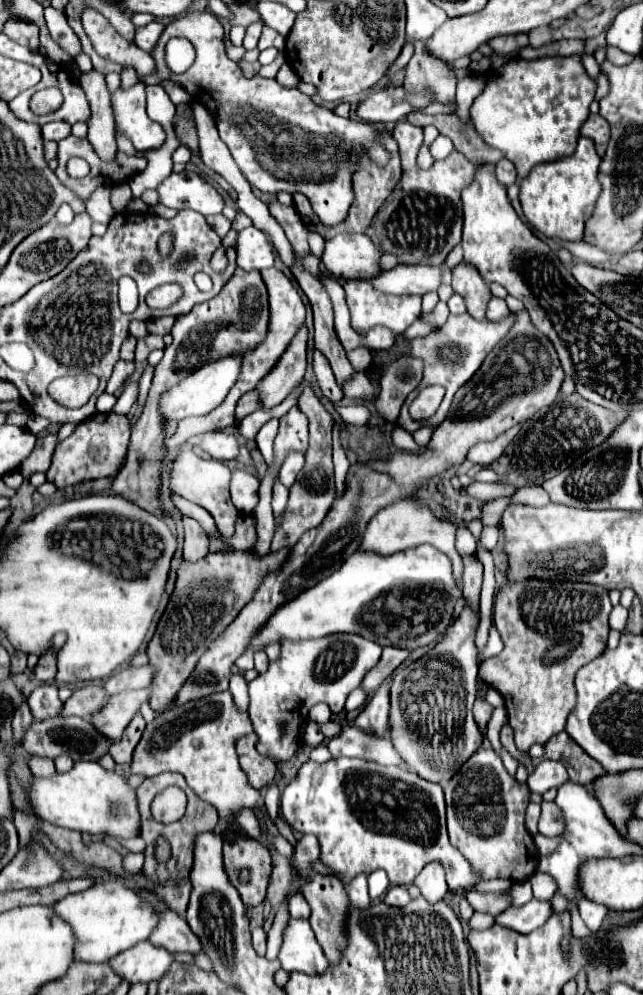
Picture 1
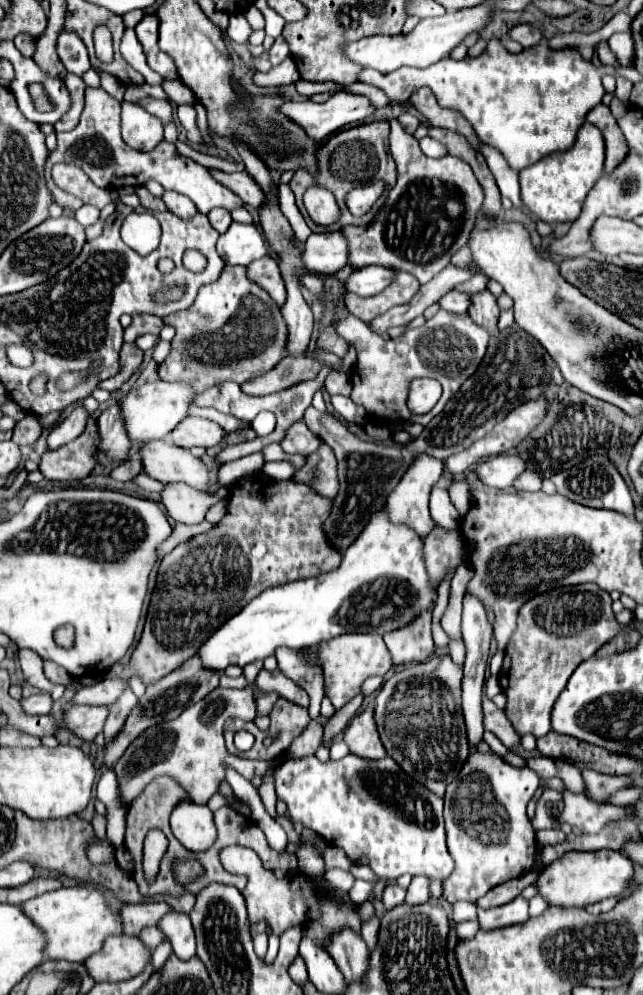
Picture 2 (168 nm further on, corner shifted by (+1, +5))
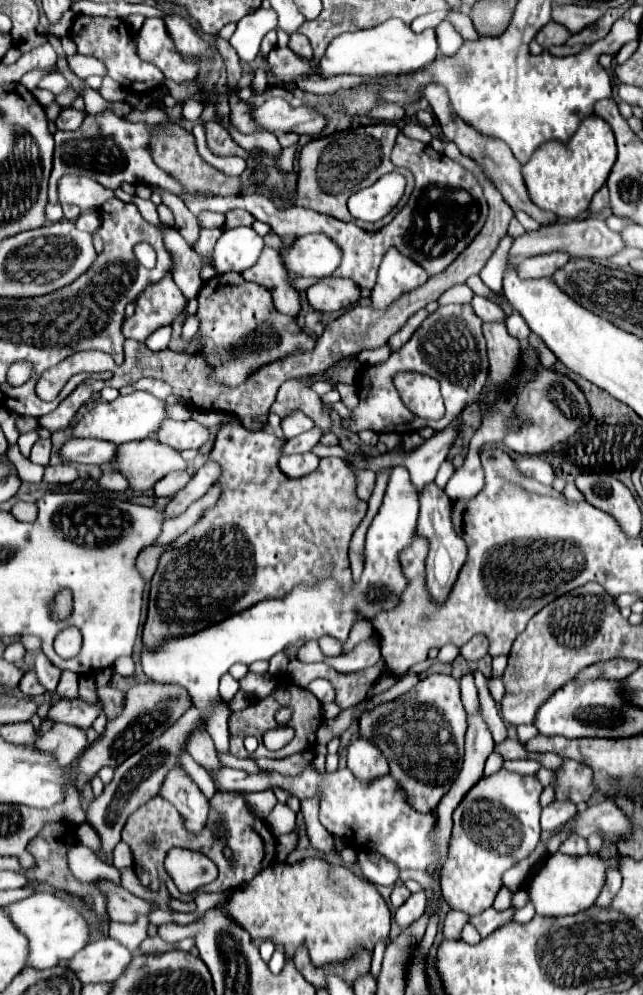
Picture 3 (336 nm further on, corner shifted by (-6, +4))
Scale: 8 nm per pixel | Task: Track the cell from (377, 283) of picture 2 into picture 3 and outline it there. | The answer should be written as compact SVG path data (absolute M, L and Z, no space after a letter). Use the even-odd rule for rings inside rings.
M329 276L307 288L307 300L315 310L321 312L343 310L361 300L361 286L355 280Z

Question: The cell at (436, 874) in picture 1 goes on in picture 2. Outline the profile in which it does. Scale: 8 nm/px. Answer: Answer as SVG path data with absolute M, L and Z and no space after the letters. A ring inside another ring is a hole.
M412 877L410 887L406 889L406 903L408 905L422 905L428 901L428 885L430 881L426 877Z

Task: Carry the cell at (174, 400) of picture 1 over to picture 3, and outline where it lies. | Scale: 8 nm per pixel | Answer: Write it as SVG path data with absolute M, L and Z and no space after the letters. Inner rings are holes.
M133 392L127 396L119 396L113 402L99 402L83 420L75 426L77 438L103 438L115 444L125 444L133 440L145 440L157 434L157 428L163 420L167 420L167 402L149 394L149 392Z

